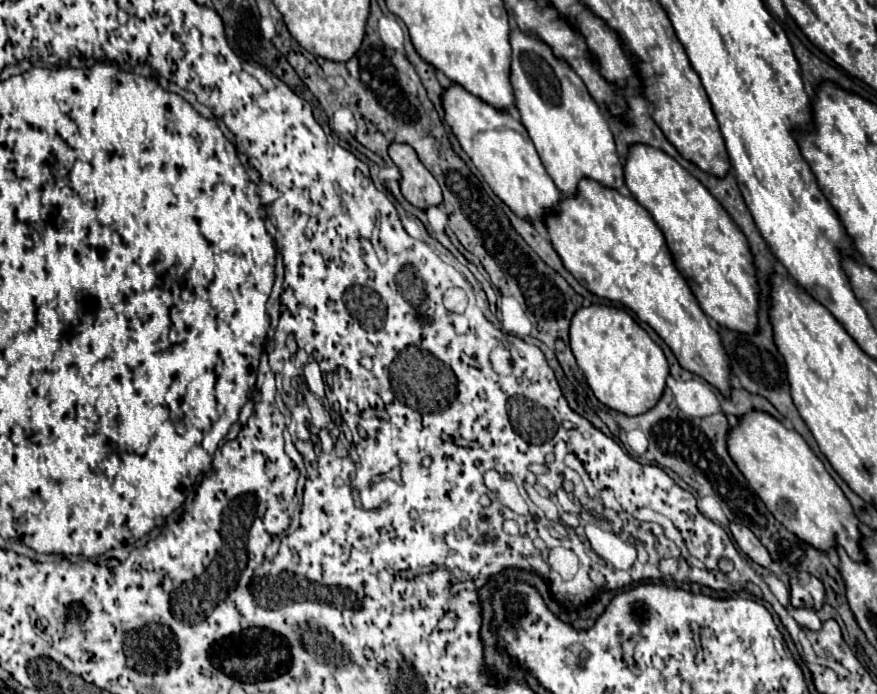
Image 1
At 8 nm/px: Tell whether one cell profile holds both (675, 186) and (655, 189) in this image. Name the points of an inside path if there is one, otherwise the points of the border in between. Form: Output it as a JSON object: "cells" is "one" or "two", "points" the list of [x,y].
{"cells":"one","points":[[665,185]]}

